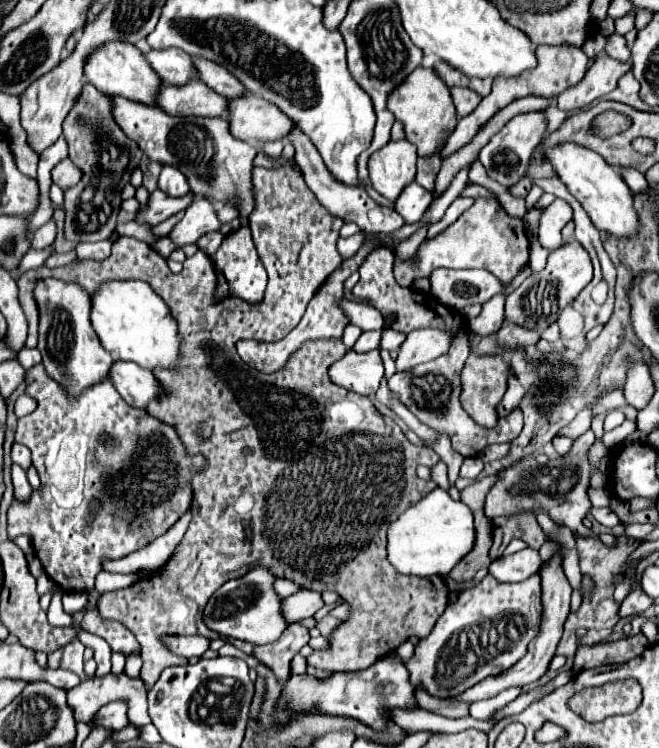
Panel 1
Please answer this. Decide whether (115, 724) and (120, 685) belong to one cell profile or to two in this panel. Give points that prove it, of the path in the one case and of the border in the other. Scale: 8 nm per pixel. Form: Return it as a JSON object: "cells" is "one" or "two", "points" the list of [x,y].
{"cells":"two","points":[[94,724],[96,714],[106,704],[124,699],[128,705],[130,725]]}

